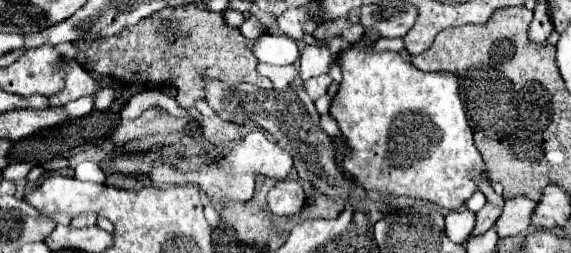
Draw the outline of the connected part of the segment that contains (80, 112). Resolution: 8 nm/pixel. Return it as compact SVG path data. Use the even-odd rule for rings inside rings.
M83 96L83 98L75 100L75 102L69 102L63 110L67 114L67 120L85 116L85 114L89 114L93 110L93 96Z

